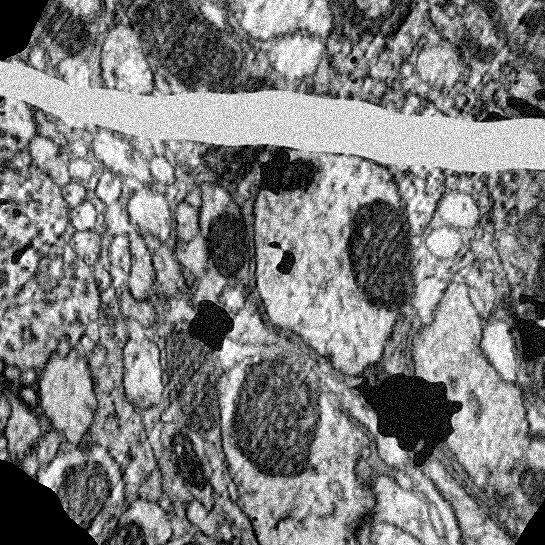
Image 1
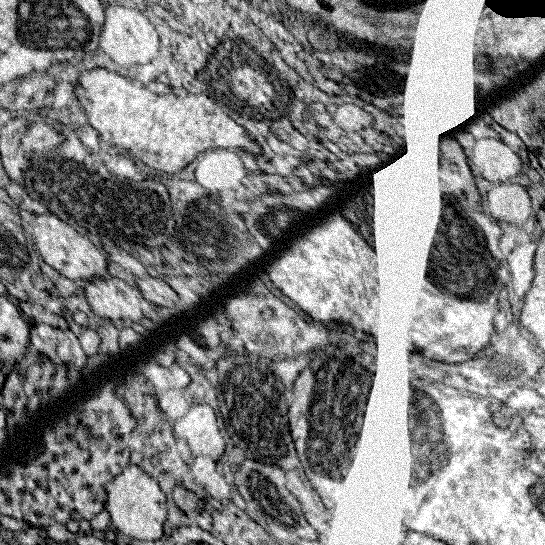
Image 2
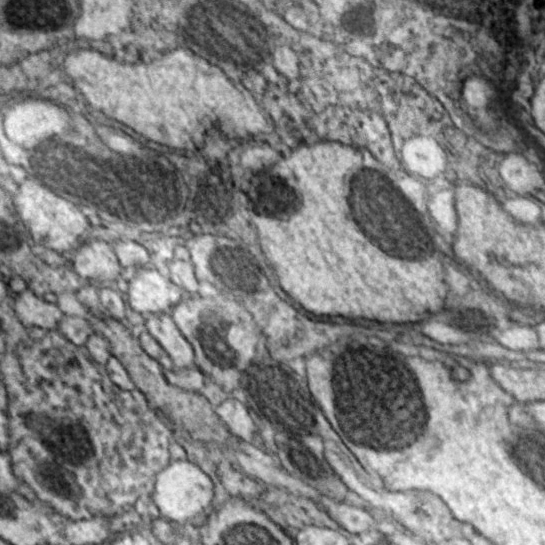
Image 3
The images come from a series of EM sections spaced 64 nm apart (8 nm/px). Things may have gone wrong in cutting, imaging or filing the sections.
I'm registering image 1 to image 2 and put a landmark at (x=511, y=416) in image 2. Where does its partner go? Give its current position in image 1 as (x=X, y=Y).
(x=372, y=464)

